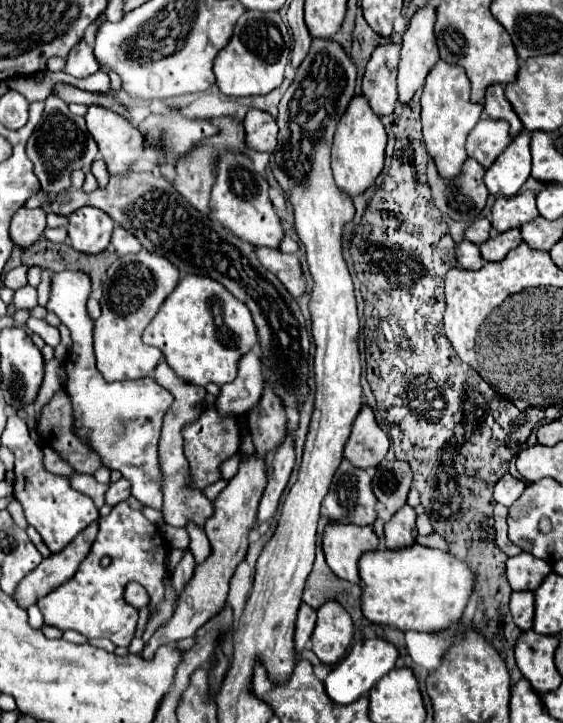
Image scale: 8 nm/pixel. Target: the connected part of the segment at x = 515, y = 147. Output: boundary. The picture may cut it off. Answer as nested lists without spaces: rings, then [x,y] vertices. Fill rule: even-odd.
[[[523,129],[485,173],[485,185],[493,195],[515,195],[531,173],[529,133]]]

